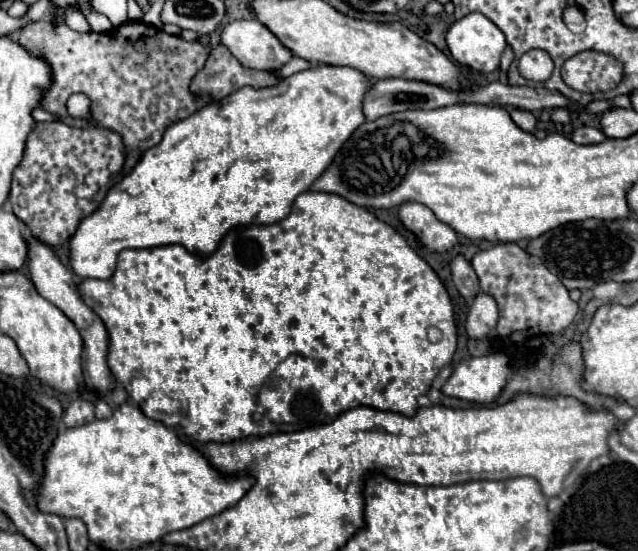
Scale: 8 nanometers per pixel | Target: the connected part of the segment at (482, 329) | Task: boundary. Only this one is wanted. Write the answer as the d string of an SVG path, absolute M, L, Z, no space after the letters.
M480 293L468 311L468 319L466 319L468 337L486 339L496 331L496 323L498 323L496 301L490 295Z

